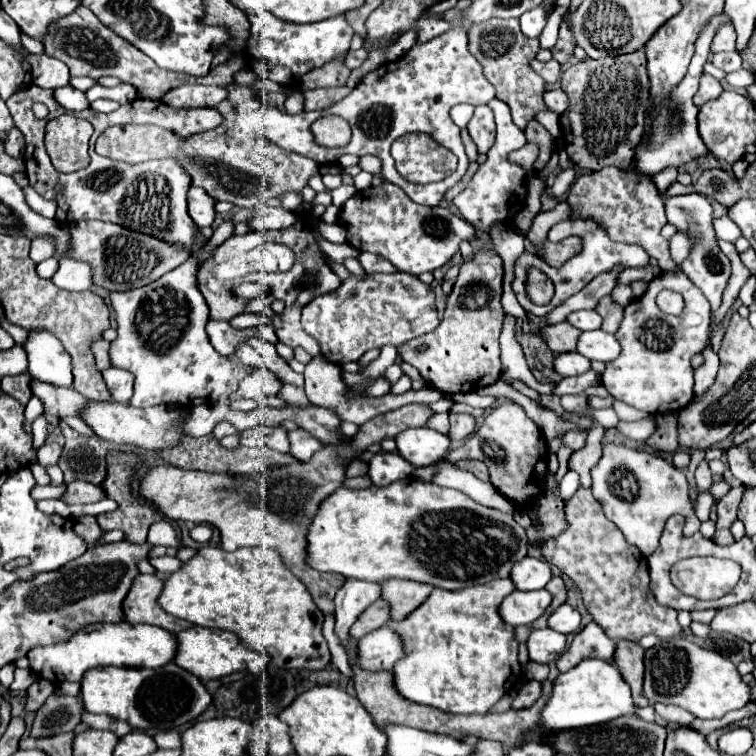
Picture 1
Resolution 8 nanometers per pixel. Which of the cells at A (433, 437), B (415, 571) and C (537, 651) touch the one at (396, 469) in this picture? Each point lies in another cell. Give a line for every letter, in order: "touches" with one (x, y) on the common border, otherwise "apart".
A: touches (405, 459)
B: touches (391, 482)
C: apart

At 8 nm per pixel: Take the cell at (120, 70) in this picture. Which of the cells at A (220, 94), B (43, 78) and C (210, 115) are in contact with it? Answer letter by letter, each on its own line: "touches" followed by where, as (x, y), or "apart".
A: touches (193, 83)
B: touches (60, 61)
C: touches (151, 98)

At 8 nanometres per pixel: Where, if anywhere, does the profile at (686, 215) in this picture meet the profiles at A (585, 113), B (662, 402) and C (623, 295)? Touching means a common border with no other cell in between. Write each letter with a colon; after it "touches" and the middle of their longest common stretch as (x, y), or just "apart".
A: apart
B: touches (696, 286)
C: apart

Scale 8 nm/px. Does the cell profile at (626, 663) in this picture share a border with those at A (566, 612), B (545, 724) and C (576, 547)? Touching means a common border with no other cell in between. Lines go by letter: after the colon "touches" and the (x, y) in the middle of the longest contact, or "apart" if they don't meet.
A: apart
B: touches (629, 686)
C: touches (627, 640)

